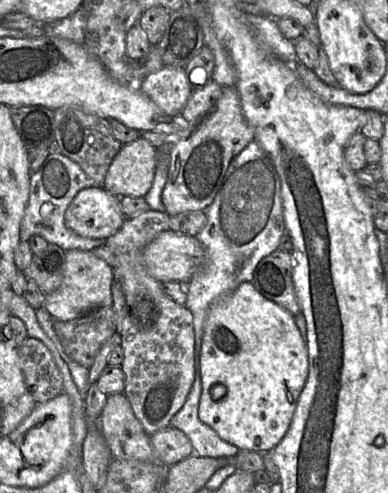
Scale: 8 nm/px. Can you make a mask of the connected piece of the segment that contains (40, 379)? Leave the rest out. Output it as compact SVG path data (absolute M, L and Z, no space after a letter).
M28 337L17 351L26 388L37 404L64 392L62 375L43 342Z

